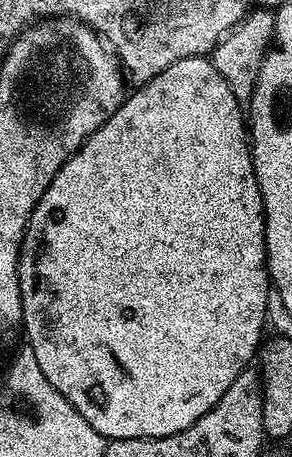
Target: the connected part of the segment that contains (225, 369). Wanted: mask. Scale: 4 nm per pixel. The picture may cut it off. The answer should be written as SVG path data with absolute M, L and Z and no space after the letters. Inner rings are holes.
M200 57L177 61L173 65L169 65L169 69L165 69L165 73L153 77L149 82L135 89L132 95L130 92L124 98L121 106L109 117L109 121L105 121L105 125L96 129L77 149L77 153L71 155L69 161L65 161L65 165L61 165L61 169L52 177L49 189L45 189L41 201L37 201L37 205L31 210L31 216L23 234L23 244L19 250L19 292L23 306L21 327L27 330L26 342L33 349L33 353L37 353L41 373L45 373L45 377L49 377L49 385L53 385L53 389L57 389L57 393L64 395L75 406L77 413L81 413L81 417L85 417L85 421L89 421L89 425L93 425L93 429L97 429L97 433L101 433L108 441L112 439L156 439L157 437L169 437L173 433L181 433L185 429L189 429L189 425L193 425L198 419L205 417L205 413L209 413L209 409L213 409L217 405L217 401L221 401L221 397L225 397L229 385L233 385L233 381L237 381L240 373L252 366L261 346L261 340L265 335L263 329L265 330L267 323L266 301L272 294L273 284L267 274L265 221L263 220L261 189L257 185L257 177L251 160L249 131L245 126L245 111L244 108L242 111L239 107L242 107L241 101L233 93L233 89L229 89L229 85L221 77L221 73L217 73L210 58Z

